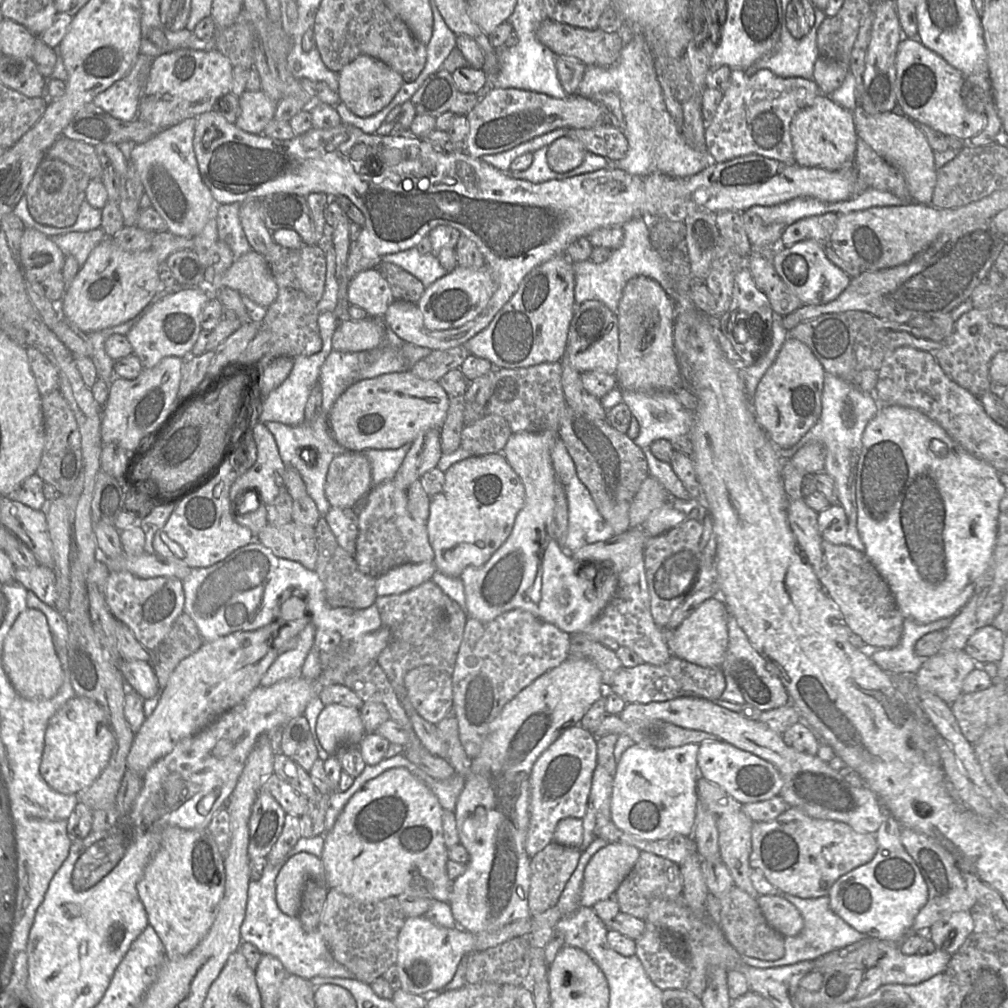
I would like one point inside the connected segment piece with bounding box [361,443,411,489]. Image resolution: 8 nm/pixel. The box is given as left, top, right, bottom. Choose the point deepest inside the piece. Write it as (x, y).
(384, 463)

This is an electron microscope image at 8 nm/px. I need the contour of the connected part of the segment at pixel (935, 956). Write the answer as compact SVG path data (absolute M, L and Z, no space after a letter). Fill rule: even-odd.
M899 949L890 950L878 962L882 971L882 983L914 985L944 972L951 959L945 951L935 949L926 956L904 955Z

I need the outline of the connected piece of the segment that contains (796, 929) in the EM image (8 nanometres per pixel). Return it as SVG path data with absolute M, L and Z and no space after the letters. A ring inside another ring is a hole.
M761 895L757 900L768 924L784 937L798 935L804 927L800 911L781 896Z

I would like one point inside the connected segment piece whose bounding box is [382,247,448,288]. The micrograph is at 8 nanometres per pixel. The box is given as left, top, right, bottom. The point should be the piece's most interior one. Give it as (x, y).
(426, 267)

